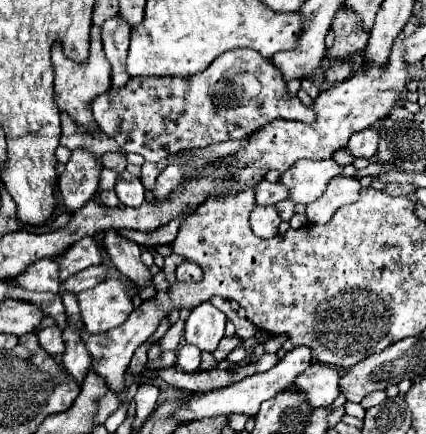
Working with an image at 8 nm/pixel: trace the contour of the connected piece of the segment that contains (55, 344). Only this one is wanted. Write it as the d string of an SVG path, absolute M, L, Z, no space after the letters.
M56 326L40 330L40 332L38 332L38 342L40 342L40 346L42 346L50 356L64 352L64 342L62 342L62 336L60 336L60 328L56 328Z

